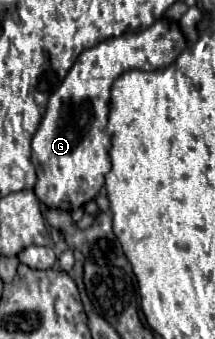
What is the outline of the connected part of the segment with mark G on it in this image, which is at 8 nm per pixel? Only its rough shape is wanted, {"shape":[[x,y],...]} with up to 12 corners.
{"shape":[[165,18],[85,50],[33,136],[35,194],[79,210],[109,172],[109,90],[187,48]]}

